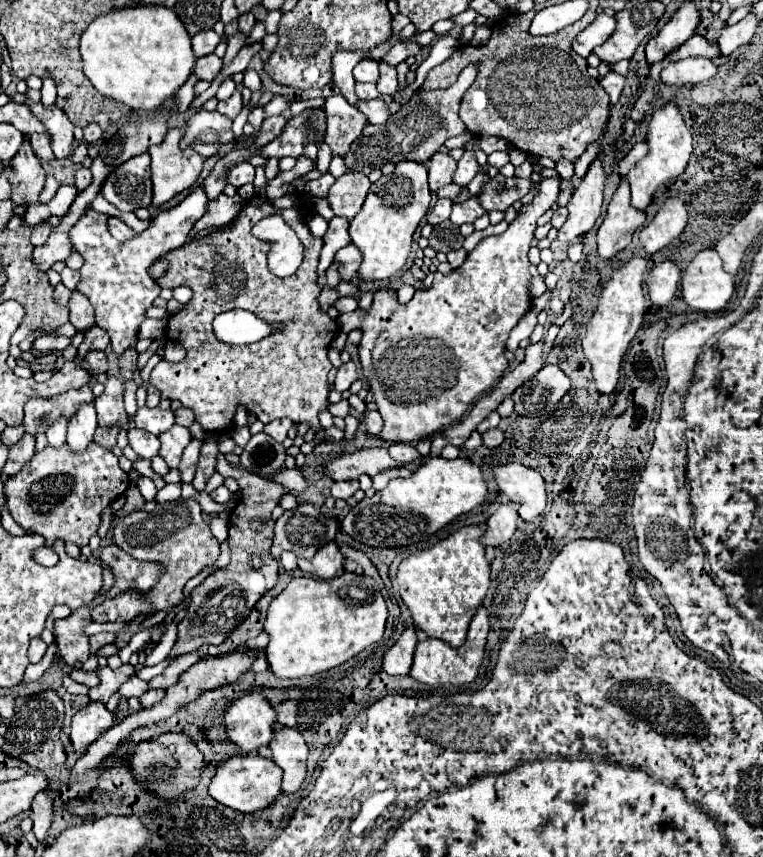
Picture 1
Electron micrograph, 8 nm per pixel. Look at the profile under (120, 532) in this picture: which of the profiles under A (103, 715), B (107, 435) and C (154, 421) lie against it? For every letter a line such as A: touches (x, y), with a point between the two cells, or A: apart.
A: apart
B: apart
C: apart

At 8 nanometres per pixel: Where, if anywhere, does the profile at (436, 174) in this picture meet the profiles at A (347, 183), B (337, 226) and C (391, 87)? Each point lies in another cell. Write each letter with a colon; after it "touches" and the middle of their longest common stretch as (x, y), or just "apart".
A: apart
B: apart
C: apart

